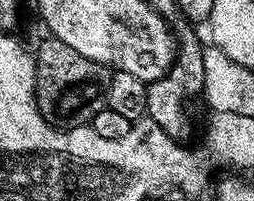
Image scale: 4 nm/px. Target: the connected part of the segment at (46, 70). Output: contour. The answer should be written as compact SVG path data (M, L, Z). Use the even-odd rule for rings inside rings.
M47 36L45 40L39 43L38 53L36 49L33 54L34 97L38 100L38 109L43 117L58 123L74 123L79 120L77 117L81 113L93 115L107 108L106 96L110 86L111 70L80 55L80 51L72 51L72 47L68 47L68 43L60 39ZM60 87L62 87L62 107L60 107Z

